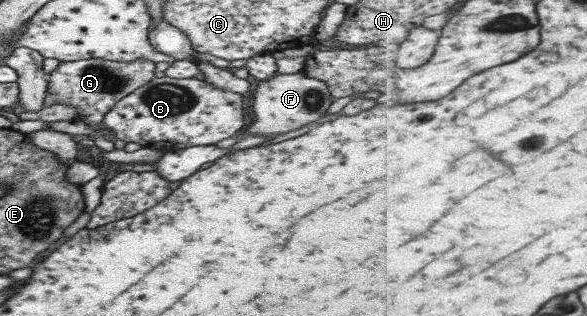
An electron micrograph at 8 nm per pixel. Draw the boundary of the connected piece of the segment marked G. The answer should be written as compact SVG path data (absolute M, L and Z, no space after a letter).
M91 58L59 62L56 68L46 75L47 89L43 98L43 106L50 106L55 102L58 104L69 104L75 108L75 120L82 120L92 130L99 130L102 117L114 106L114 103L118 102L118 99L124 98L127 94L134 92L138 87L148 83L152 80L154 74L154 63L152 61L143 61L142 59L132 62L118 62L101 58Z

